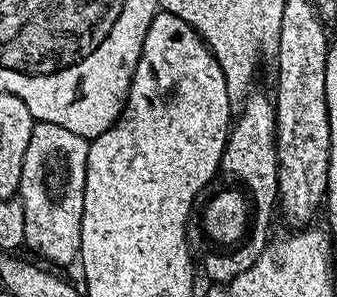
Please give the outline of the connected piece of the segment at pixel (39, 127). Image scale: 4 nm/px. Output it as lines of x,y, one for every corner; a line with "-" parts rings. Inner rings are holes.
33,122
30,145
26,145
26,161
22,161
22,181
18,192
18,198
25,208
27,217
24,247
37,251
42,258
49,259
52,263
75,264
80,254
80,226
84,212
88,145
89,140
78,137
78,133
70,133
70,129
62,129
62,125

